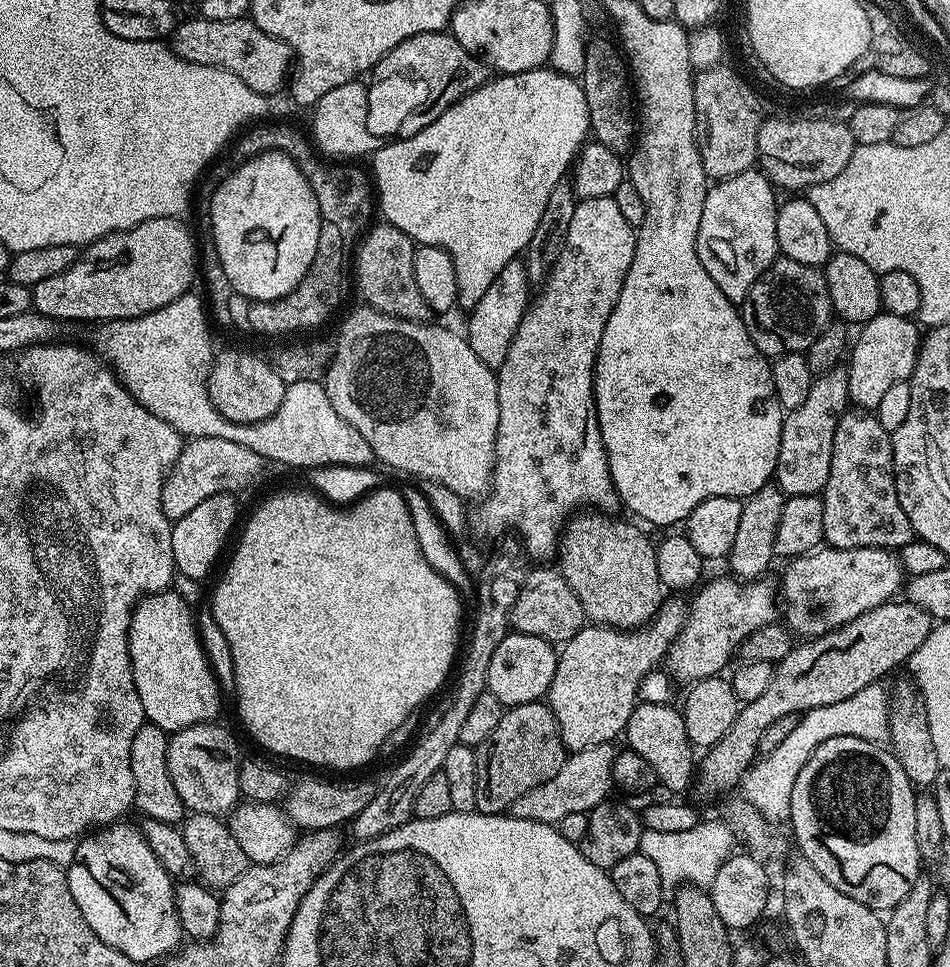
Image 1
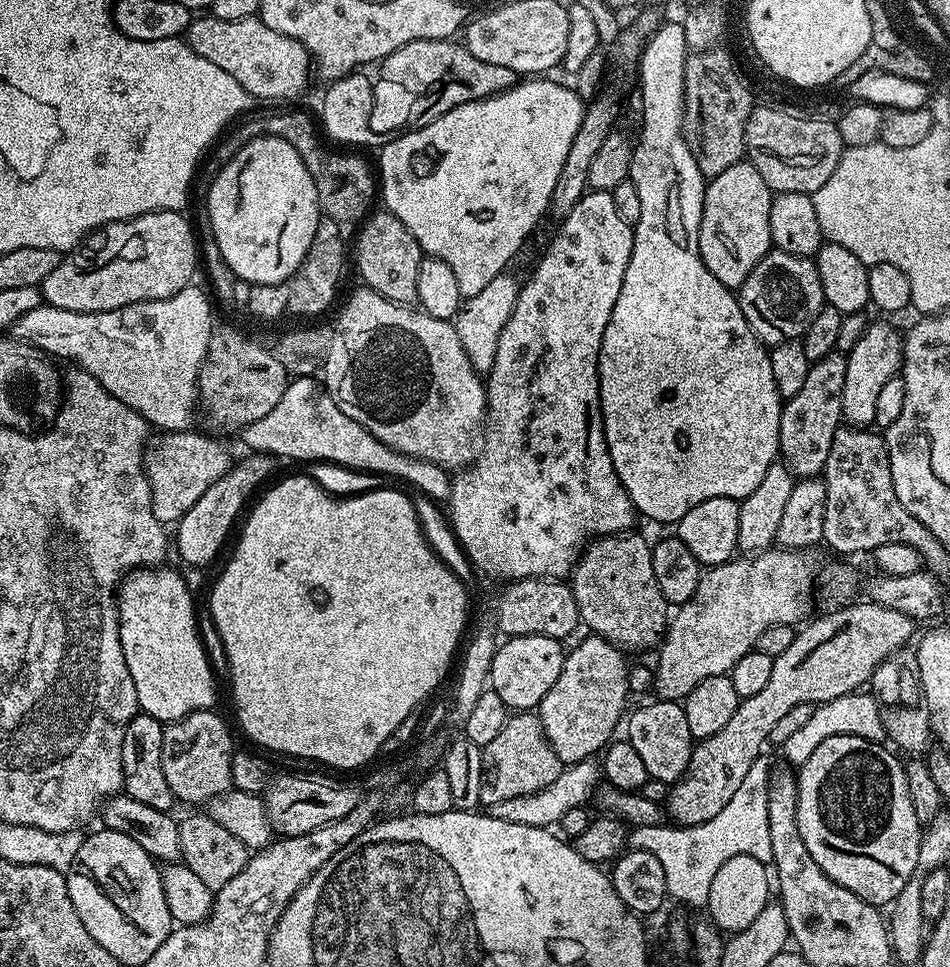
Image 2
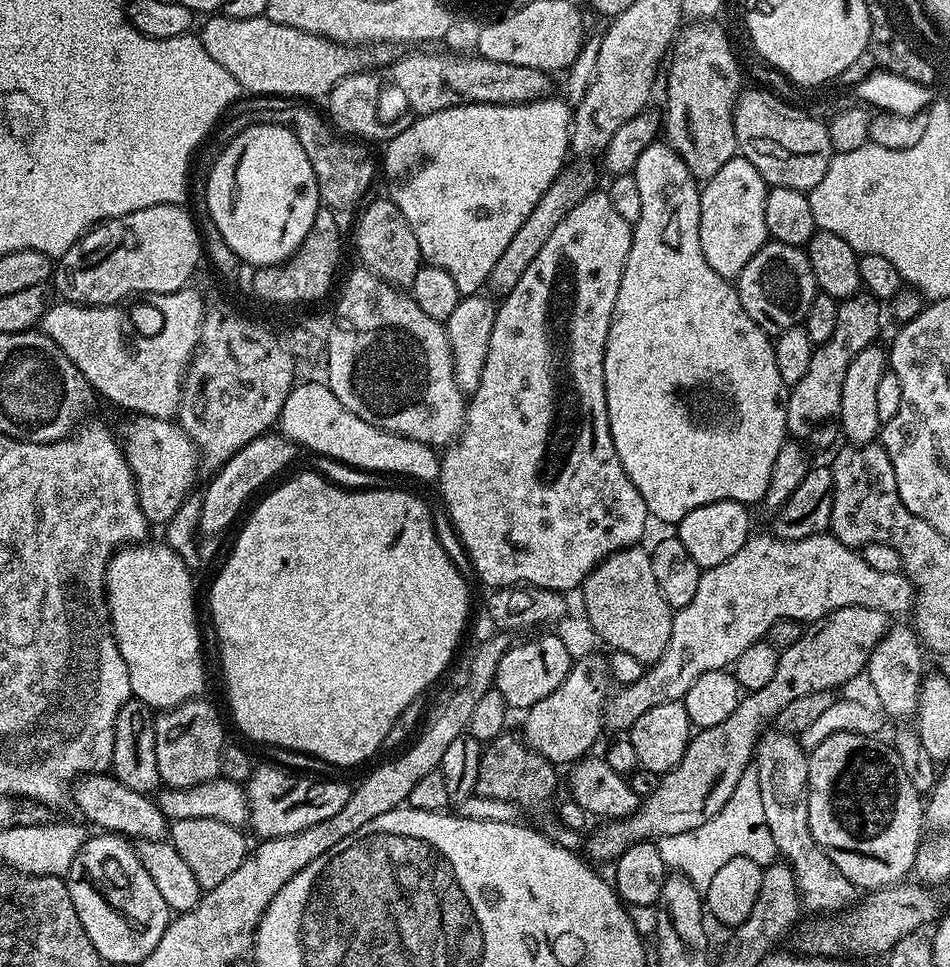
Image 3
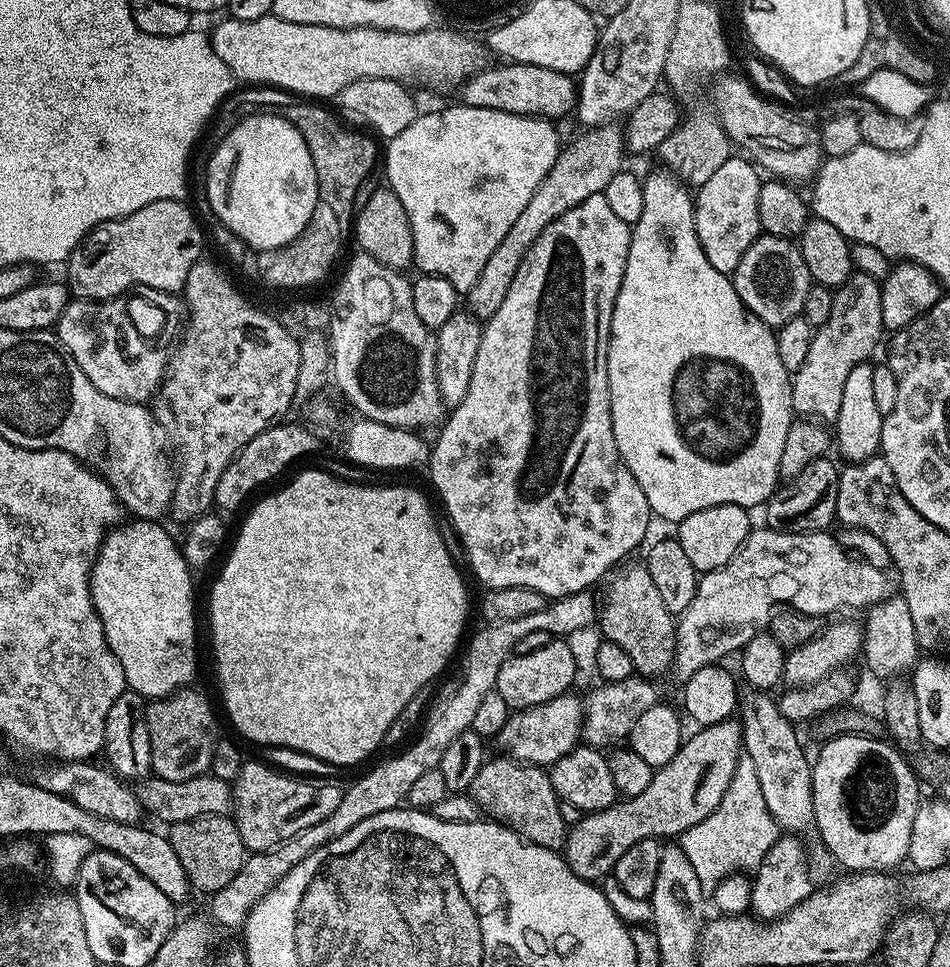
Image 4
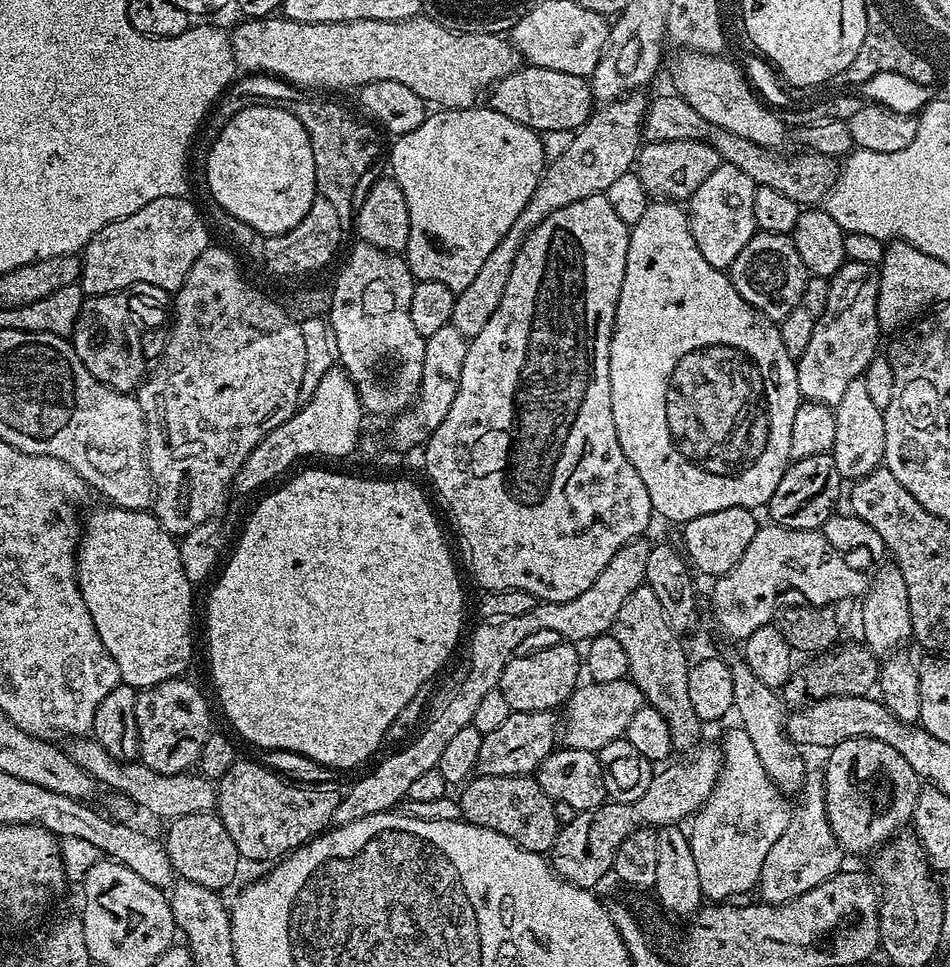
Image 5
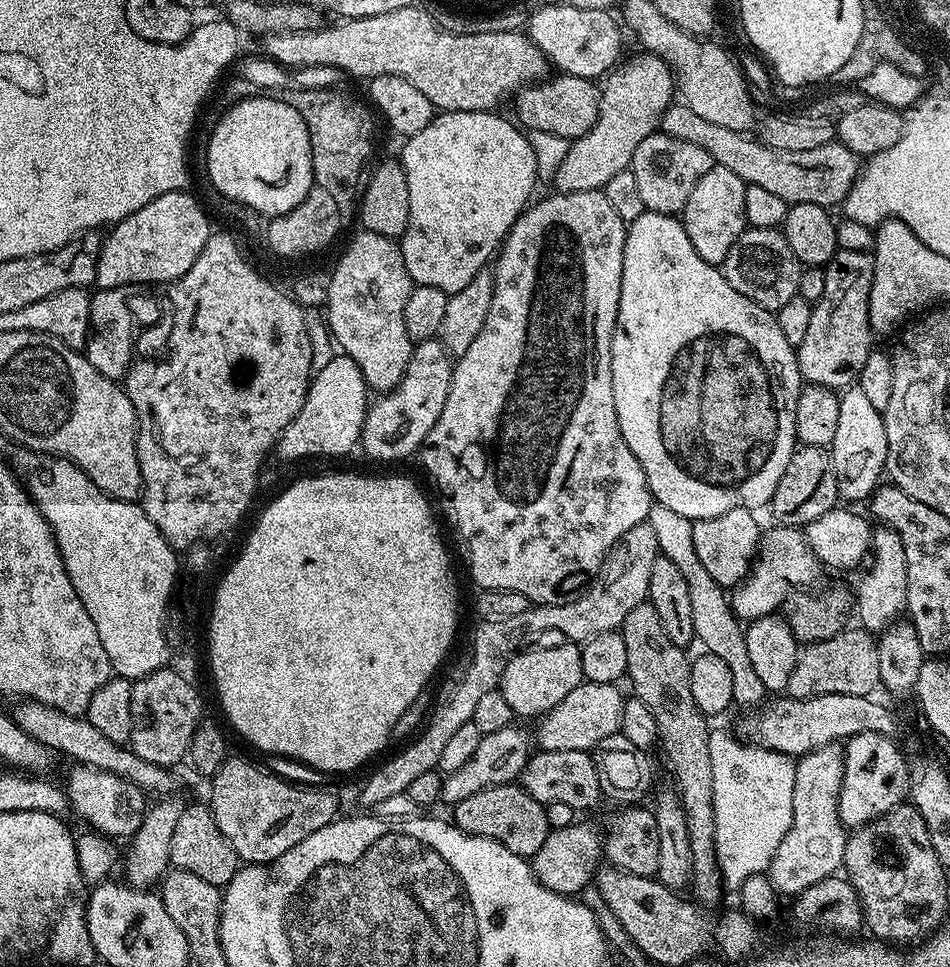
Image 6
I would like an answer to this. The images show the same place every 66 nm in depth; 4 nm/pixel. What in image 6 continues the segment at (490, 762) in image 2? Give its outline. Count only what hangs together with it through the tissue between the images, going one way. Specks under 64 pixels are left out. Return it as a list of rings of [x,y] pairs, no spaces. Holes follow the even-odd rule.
[[[519,783],[490,786],[478,794],[470,794],[461,804],[455,805],[454,823],[468,836],[481,836],[496,840],[506,850],[525,858],[531,858],[542,850],[542,842],[546,842],[550,831],[548,826],[548,810],[539,804]]]

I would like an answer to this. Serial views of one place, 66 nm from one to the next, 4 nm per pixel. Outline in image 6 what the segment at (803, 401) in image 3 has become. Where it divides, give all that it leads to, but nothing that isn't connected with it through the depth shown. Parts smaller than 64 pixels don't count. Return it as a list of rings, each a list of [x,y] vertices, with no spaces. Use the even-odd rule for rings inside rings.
[[[837,250],[824,268],[826,286],[822,298],[812,305],[806,338],[795,345],[801,377],[817,388],[843,390],[860,379],[862,365],[874,350],[870,326],[870,290],[874,282],[874,258],[871,252]]]

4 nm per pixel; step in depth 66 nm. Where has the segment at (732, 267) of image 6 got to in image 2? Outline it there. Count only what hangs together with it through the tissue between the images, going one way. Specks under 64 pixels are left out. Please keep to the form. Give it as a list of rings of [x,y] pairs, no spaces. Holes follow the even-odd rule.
[[[775,250],[750,270],[746,282],[738,289],[738,299],[746,322],[765,346],[800,340],[825,305],[815,259]]]

